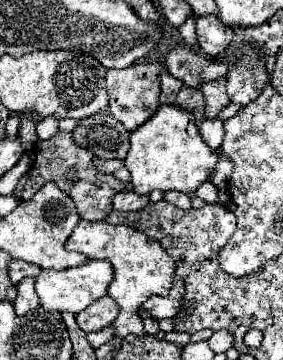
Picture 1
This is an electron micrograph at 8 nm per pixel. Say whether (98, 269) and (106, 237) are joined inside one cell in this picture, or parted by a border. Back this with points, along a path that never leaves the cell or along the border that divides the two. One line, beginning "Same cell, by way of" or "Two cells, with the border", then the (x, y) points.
Two cells, with the border (89, 259), (106, 259), (107, 261), (111, 262), (111, 265), (114, 269), (114, 279), (113, 282), (110, 284), (110, 287), (108, 288), (107, 295)

